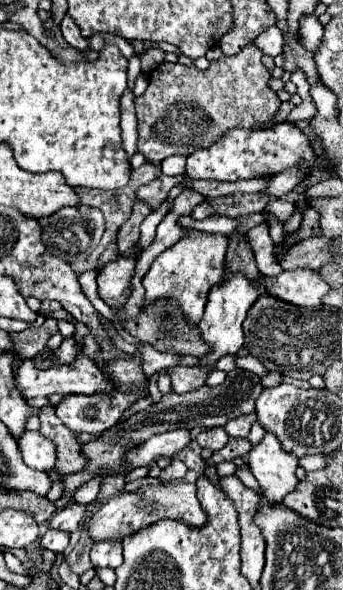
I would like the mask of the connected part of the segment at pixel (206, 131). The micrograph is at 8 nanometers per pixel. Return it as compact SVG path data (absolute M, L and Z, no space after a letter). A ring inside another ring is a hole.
M251 43L247 45L239 55L235 57L221 57L217 63L211 63L211 67L207 71L197 71L195 67L185 67L181 63L161 63L155 71L149 73L149 85L145 89L145 93L141 97L135 97L135 109L137 109L137 149L147 157L147 161L153 163L161 163L163 159L167 159L169 155L191 155L191 151L197 151L199 147L209 147L209 143L215 143L215 139L219 139L219 135L223 135L223 131L229 131L233 127L245 127L245 129L253 129L255 123L271 123L275 111L279 109L281 101L277 99L275 91L269 89L269 79L271 73L265 69L265 65L261 63L261 51Z

